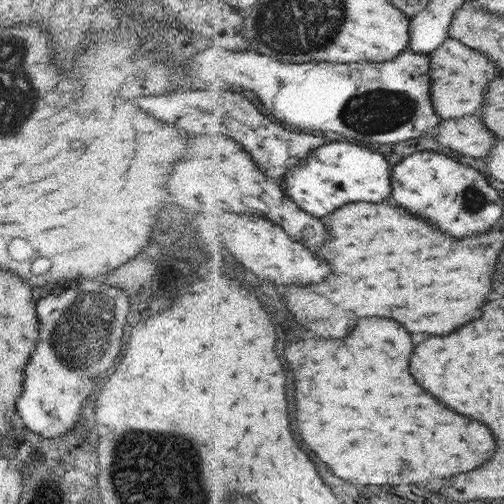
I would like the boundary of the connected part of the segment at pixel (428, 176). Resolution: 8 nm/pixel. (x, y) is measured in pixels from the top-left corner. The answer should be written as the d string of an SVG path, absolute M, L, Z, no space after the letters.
M434 150L418 151L394 167L394 198L412 214L436 224L448 236L470 238L490 230L500 214L502 202L478 170L456 158Z

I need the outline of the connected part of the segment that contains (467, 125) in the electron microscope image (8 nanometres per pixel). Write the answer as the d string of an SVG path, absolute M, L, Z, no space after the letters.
M478 114L462 116L458 119L442 118L434 134L436 140L439 140L443 146L452 148L463 156L474 158L488 156L490 146L499 138L486 128L482 116Z

